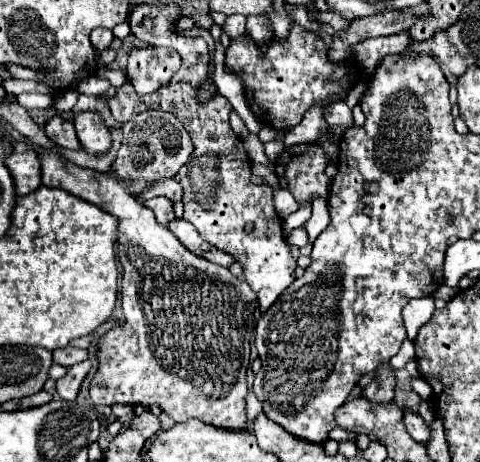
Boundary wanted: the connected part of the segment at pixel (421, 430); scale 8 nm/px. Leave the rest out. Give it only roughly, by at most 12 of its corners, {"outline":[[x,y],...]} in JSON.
{"outline":[[412,412],[404,414],[404,426],[418,444],[430,442],[428,424]]}

